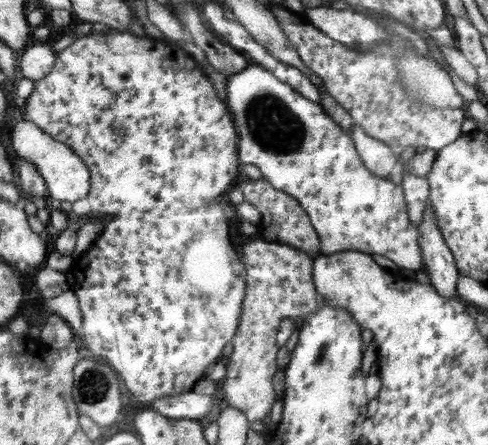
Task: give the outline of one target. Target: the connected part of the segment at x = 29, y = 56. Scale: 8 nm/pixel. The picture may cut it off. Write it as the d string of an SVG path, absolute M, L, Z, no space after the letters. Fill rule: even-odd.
M47 41L26 47L17 55L18 65L24 78L37 81L46 76L54 66L57 54L58 52L55 52Z

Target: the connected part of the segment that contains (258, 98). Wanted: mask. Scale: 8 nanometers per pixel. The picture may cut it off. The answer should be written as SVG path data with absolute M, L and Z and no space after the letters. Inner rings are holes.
M250 62L240 72L226 76L219 84L239 136L237 144L239 161L254 164L264 180L298 200L315 228L322 255L354 250L368 255L386 256L400 270L406 268L417 272L424 267L419 243L421 232L418 224L413 223L407 213L401 185L371 173L357 153L351 135L344 132L343 128L326 114L320 104L304 98L299 92L254 62Z

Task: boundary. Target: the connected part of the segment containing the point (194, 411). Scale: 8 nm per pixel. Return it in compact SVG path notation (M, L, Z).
M190 391L154 399L149 408L168 418L197 420L208 416L212 406L214 406L213 395L196 394L194 391Z

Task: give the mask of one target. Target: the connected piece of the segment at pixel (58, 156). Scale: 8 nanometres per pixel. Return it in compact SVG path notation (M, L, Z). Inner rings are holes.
M27 118L16 123L11 140L13 154L19 156L21 160L31 162L42 175L47 186L47 196L51 200L73 203L87 197L91 185L90 171L82 159L67 144L54 140Z

